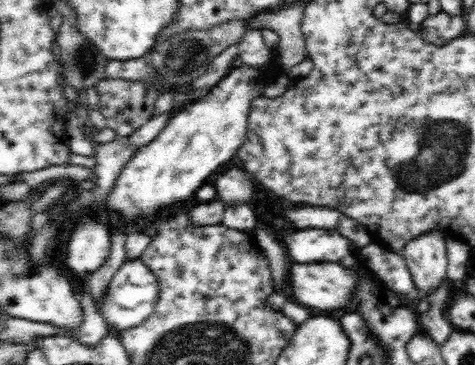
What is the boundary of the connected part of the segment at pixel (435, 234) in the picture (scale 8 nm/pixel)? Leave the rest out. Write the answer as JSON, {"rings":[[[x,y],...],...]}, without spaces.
{"rings":[[[438,228],[424,231],[408,241],[402,256],[408,263],[412,279],[422,296],[447,280],[447,239]]]}

